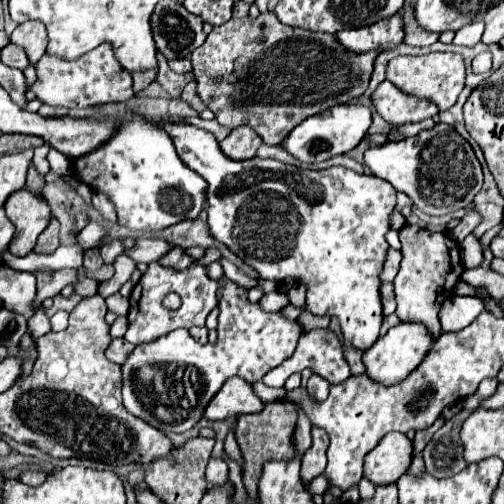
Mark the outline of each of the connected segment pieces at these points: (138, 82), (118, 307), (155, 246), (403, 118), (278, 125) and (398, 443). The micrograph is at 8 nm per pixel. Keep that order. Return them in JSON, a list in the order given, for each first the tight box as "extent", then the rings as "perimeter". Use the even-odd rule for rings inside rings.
[{"extent":[132,72,156,90],"perimeter":[[[138,72],[138,74],[132,74],[134,78],[134,90],[144,90],[154,78],[156,78],[156,72]]]},{"extent":[105,292,130,316],"perimeter":[[[119,292],[105,299],[107,309],[117,316],[127,316],[130,309],[129,299]]]},{"extent":[128,238,170,264],"perimeter":[[[138,238],[138,240],[136,240],[136,246],[128,250],[128,256],[130,256],[136,264],[140,264],[140,262],[150,264],[150,262],[156,262],[158,258],[162,258],[168,250],[170,250],[170,244],[164,242],[164,240]]]},{"extent":[372,80,438,126],"perimeter":[[[384,80],[372,94],[376,112],[392,126],[420,122],[438,114],[438,106],[430,100],[400,92],[392,82]]]},{"extent":[192,12,378,146],"perimeter":[[[268,12],[268,14],[260,14],[258,22],[252,22],[252,20],[248,20],[248,18],[242,18],[242,20],[234,20],[234,18],[232,18],[232,20],[228,20],[226,24],[214,26],[212,32],[206,36],[204,44],[202,44],[196,52],[192,52],[192,72],[194,72],[196,82],[198,82],[198,96],[200,96],[202,102],[214,112],[216,120],[218,120],[222,126],[226,126],[226,128],[230,128],[230,130],[234,130],[234,128],[238,128],[238,126],[250,126],[250,128],[256,130],[256,134],[264,140],[264,144],[278,146],[278,144],[286,138],[286,134],[288,134],[294,126],[298,126],[302,120],[306,120],[306,118],[310,118],[310,116],[314,116],[314,114],[320,114],[320,112],[324,112],[324,110],[328,110],[328,108],[332,108],[332,106],[336,106],[336,104],[346,104],[350,98],[364,94],[366,88],[368,88],[368,82],[370,82],[372,64],[374,64],[374,58],[376,58],[376,56],[378,56],[378,50],[376,50],[376,52],[372,50],[372,52],[368,52],[368,54],[352,54],[352,52],[344,50],[344,48],[336,42],[336,38],[334,38],[332,34],[310,32],[310,30],[286,26],[286,24],[282,24],[282,22],[276,18],[274,12]]]},{"extent":[364,434,412,484],"perimeter":[[[386,434],[364,458],[364,478],[372,484],[392,484],[406,474],[412,462],[412,442],[406,434]]]}]

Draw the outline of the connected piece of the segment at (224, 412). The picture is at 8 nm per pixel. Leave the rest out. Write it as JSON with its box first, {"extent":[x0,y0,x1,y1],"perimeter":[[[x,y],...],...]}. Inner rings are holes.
{"extent":[204,376,264,420],"perimeter":[[[234,376],[224,382],[216,398],[206,406],[204,418],[206,420],[224,420],[230,416],[240,414],[254,414],[264,408],[264,402],[252,392],[252,386],[242,378]]]}

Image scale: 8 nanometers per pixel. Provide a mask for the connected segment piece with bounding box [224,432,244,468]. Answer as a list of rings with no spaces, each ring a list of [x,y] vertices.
[[[232,432],[228,434],[224,448],[226,448],[226,454],[228,454],[234,462],[238,462],[238,464],[240,464],[240,468],[244,468],[244,458],[242,458],[242,454],[240,454],[240,448],[238,448],[236,438],[234,438],[234,434],[232,434]]]

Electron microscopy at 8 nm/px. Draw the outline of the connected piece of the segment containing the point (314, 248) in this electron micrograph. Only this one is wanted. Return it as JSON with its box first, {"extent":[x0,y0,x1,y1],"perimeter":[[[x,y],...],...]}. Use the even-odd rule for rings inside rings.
{"extent":[160,122,396,350],"perimeter":[[[160,122],[160,126],[172,136],[174,146],[178,156],[184,160],[186,166],[190,166],[194,172],[198,172],[206,182],[208,182],[208,194],[206,194],[206,202],[208,202],[208,228],[214,240],[222,242],[224,246],[228,246],[238,258],[242,258],[248,266],[252,266],[260,278],[264,280],[274,280],[274,282],[284,282],[284,280],[292,280],[294,284],[306,284],[306,308],[316,314],[316,316],[336,316],[342,324],[342,334],[344,334],[344,344],[352,344],[360,350],[366,350],[368,346],[372,346],[378,340],[378,332],[382,326],[382,296],[380,296],[380,266],[384,266],[384,254],[388,254],[388,242],[386,242],[386,234],[390,232],[390,218],[392,212],[396,208],[396,188],[382,180],[376,178],[374,174],[358,174],[354,170],[348,168],[326,168],[326,170],[304,170],[304,168],[296,168],[296,166],[288,166],[284,162],[278,160],[260,160],[260,158],[252,158],[252,160],[230,160],[228,156],[224,156],[224,152],[220,150],[220,144],[216,140],[214,134],[196,128],[196,126],[188,126],[188,124],[168,124],[168,122]]]}

